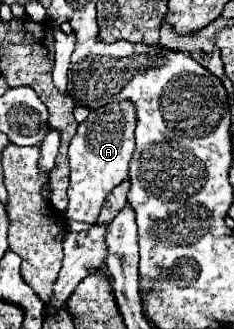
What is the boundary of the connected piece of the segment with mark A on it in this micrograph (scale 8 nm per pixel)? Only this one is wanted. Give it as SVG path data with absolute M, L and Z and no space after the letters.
M129 101L99 107L93 113L89 113L89 117L77 127L77 133L69 145L71 185L69 185L69 209L65 213L69 219L93 225L109 191L129 177L129 161L135 151L133 131L135 131L135 107Z

